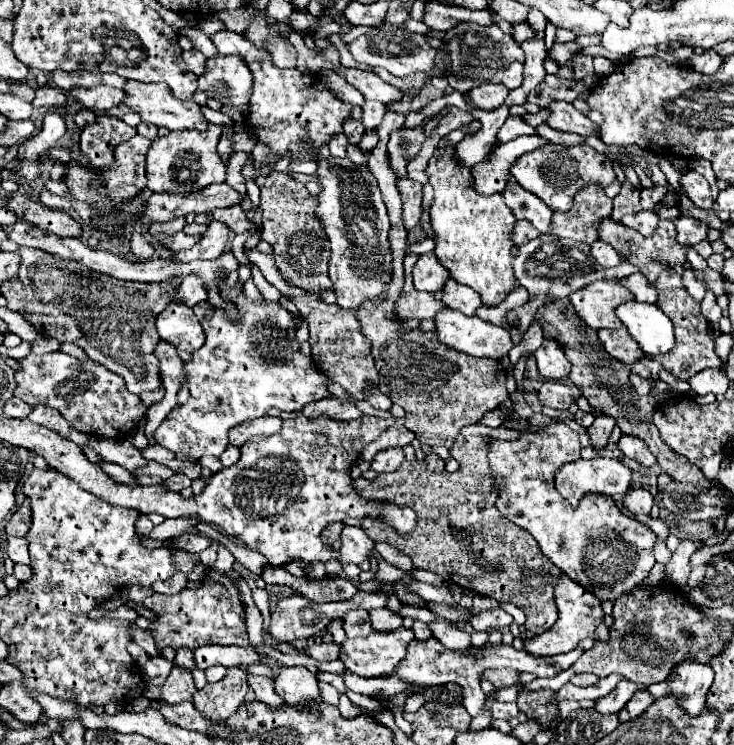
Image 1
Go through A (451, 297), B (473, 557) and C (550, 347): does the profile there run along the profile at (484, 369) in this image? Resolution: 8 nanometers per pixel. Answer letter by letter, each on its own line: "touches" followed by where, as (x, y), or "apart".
A: apart
B: touches (455, 441)
C: apart

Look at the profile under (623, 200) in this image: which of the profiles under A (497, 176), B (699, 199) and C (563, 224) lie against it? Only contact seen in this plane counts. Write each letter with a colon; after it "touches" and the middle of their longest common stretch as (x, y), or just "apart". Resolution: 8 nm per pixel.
A: apart
B: apart
C: touches (612, 208)

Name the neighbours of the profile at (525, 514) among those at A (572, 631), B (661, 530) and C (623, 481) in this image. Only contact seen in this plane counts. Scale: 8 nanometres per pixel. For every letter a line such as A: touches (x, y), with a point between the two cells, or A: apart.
A: touches (582, 586)
B: touches (644, 523)
C: touches (561, 493)

